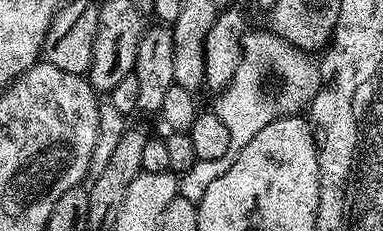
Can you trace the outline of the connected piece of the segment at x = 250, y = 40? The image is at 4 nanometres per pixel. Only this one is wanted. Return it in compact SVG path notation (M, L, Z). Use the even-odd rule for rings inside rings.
M269 29L248 30L243 36L242 47L242 61L238 63L237 72L229 85L216 96L217 101L213 104L215 115L221 118L224 126L228 128L229 153L215 162L196 160L193 168L185 171L179 179L178 196L196 205L204 197L210 182L221 177L233 165L237 153L253 139L254 134L259 133L265 125L269 125L269 122L277 117L274 103L267 100L263 93L267 72L274 71L281 80L285 81L281 97L287 104L293 104L291 109L294 114L304 114L310 108L310 103L315 99L323 83L318 60Z

